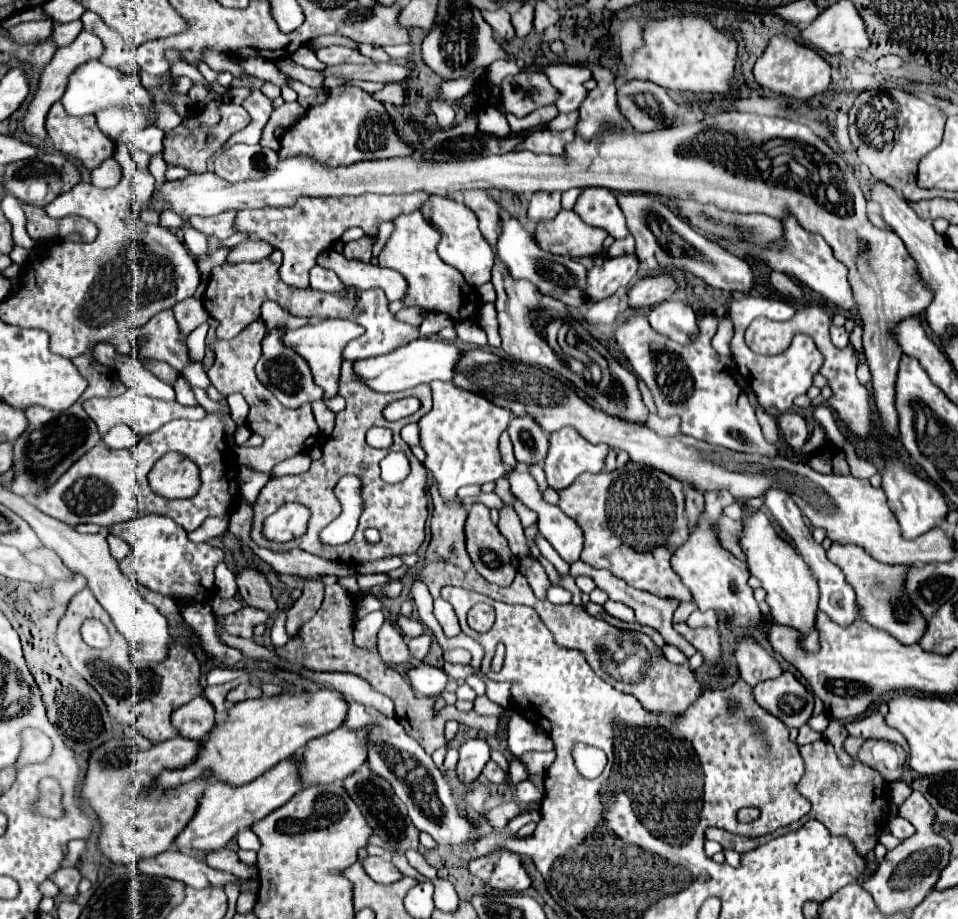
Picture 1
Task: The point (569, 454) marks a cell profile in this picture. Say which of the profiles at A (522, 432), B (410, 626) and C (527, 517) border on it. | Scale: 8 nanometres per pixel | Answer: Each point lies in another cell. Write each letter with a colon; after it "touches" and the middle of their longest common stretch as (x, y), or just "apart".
A: touches (548, 448)
B: apart
C: apart

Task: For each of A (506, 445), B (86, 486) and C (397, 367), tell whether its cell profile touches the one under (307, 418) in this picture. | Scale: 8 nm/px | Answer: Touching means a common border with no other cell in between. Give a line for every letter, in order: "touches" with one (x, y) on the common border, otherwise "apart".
A: apart
B: touches (236, 455)
C: apart

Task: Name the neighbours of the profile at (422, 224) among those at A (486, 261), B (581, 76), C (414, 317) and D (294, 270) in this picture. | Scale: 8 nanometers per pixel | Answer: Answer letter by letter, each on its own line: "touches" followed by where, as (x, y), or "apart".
A: touches (438, 253)
B: apart
C: touches (415, 307)
D: touches (406, 213)

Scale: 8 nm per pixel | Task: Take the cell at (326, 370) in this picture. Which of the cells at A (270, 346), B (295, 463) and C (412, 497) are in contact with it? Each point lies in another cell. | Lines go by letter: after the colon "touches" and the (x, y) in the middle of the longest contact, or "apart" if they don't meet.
A: touches (306, 363)
B: apart
C: touches (340, 377)

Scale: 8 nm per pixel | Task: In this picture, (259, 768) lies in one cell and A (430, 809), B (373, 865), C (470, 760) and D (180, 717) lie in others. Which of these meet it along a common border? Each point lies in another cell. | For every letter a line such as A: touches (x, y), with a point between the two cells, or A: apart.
A: touches (346, 712)
B: apart
C: apart
D: touches (209, 732)

